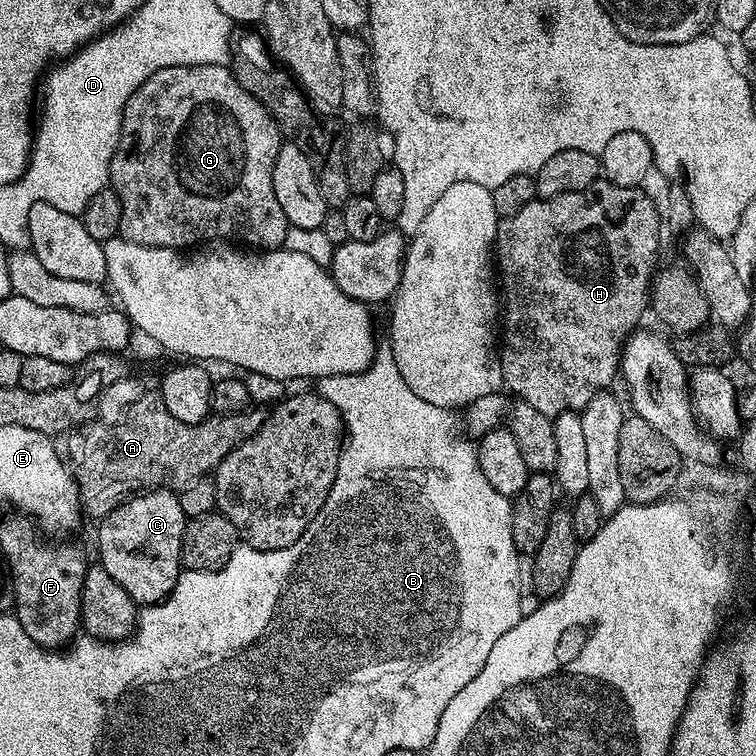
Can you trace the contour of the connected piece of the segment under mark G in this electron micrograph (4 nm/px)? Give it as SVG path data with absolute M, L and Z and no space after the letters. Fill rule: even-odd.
M203 64L202 66L170 66L166 70L158 70L130 94L130 102L126 102L122 114L122 130L118 138L118 146L114 150L114 158L110 162L108 179L110 186L118 194L122 202L122 226L120 235L125 240L141 244L147 248L174 248L177 250L196 246L199 240L208 242L239 242L256 250L276 250L284 243L290 227L286 214L282 214L282 206L278 206L278 198L274 198L274 162L278 158L278 150L282 143L282 133L272 113L266 110L254 94L250 94L237 81L231 67L222 64Z

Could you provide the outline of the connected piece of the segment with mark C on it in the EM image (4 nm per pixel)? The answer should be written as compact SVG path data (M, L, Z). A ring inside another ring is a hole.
M154 488L129 496L100 524L98 562L130 594L137 606L161 603L174 590L182 565L180 551L184 541L186 517L175 491Z

